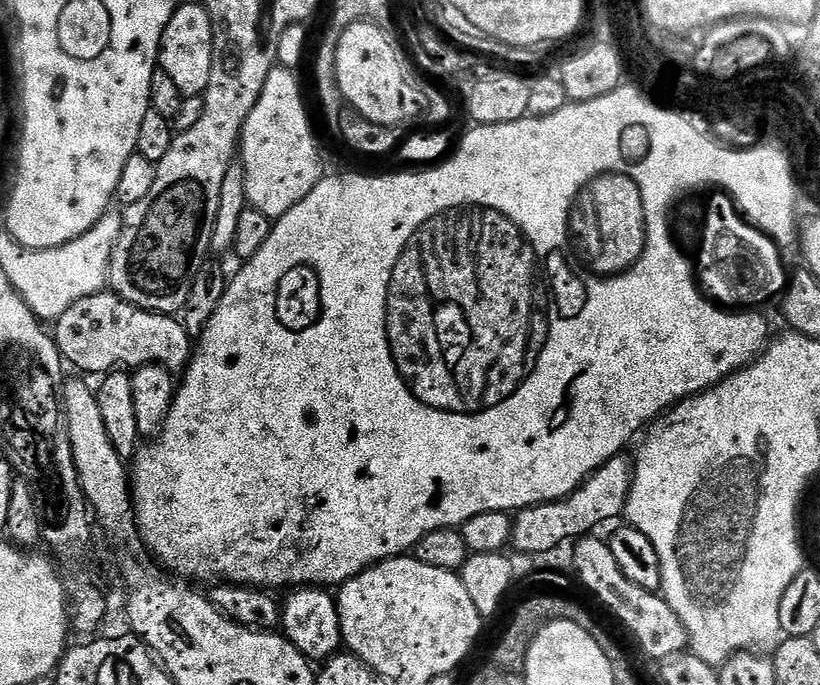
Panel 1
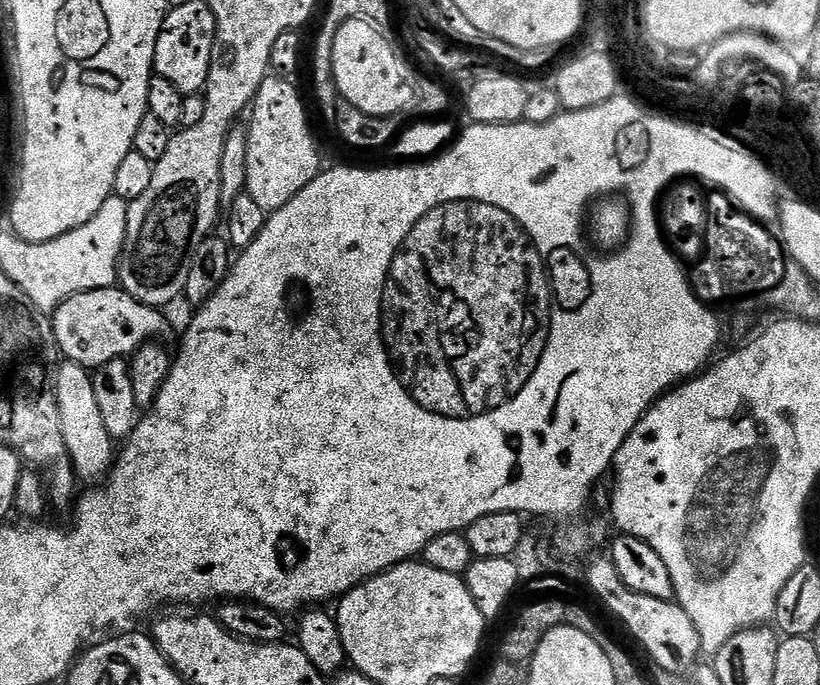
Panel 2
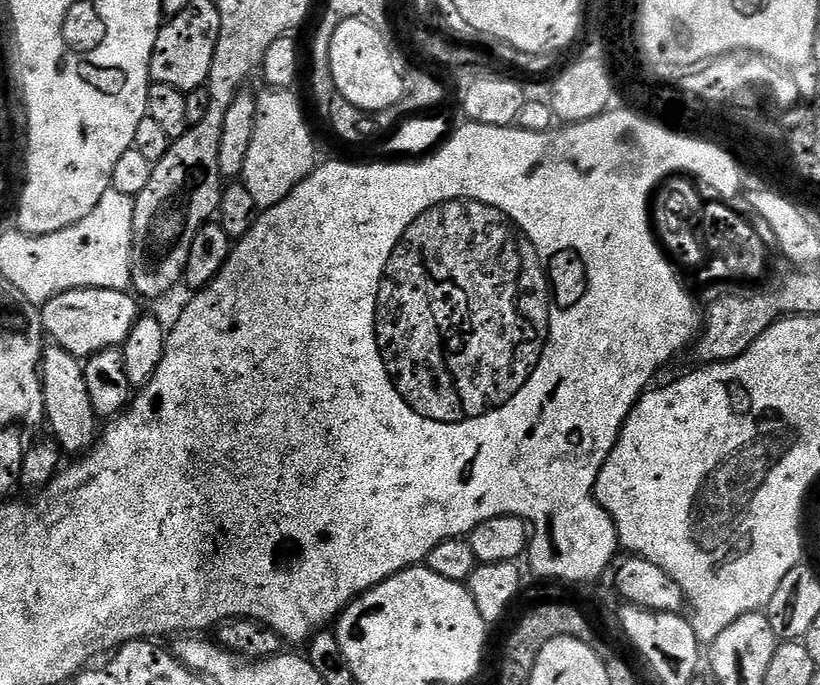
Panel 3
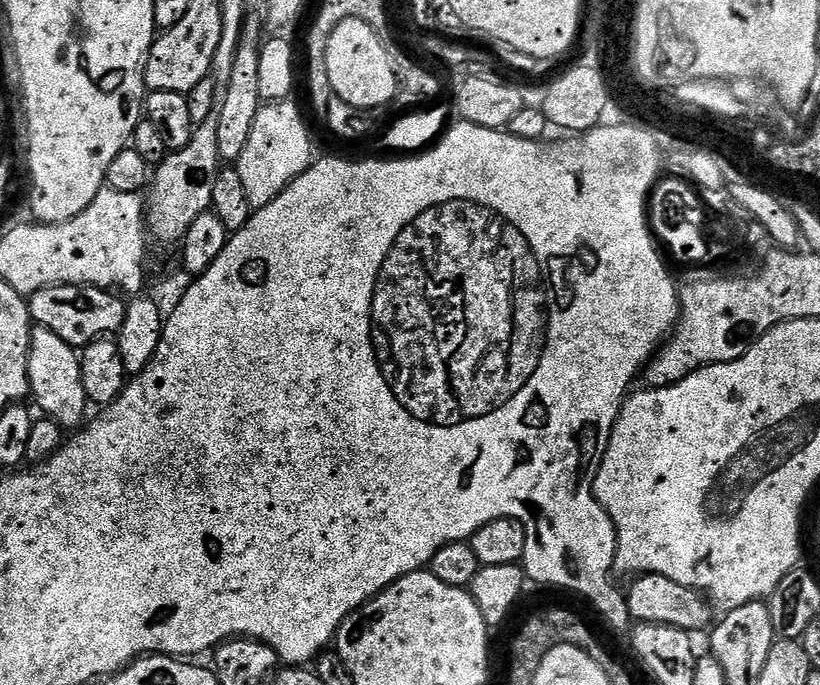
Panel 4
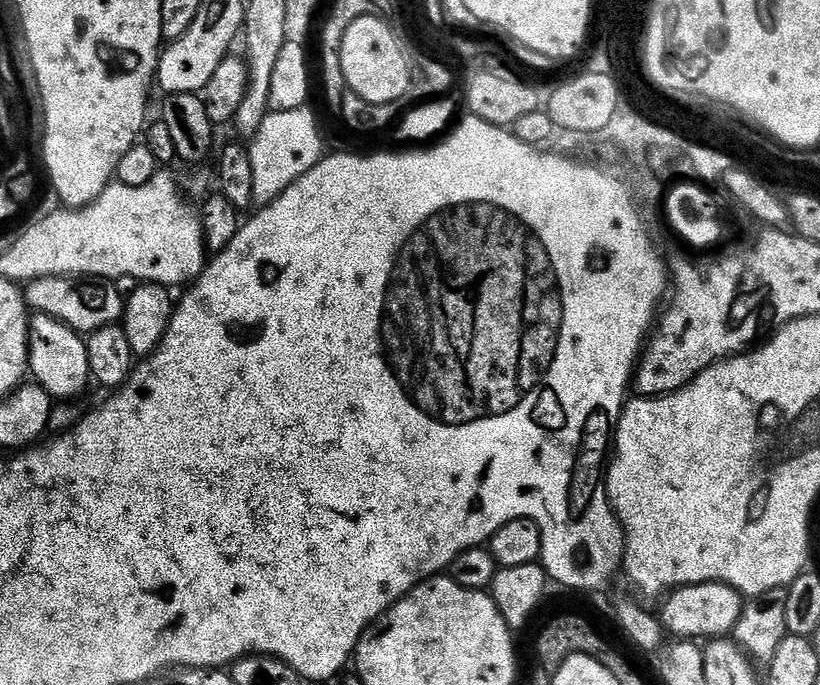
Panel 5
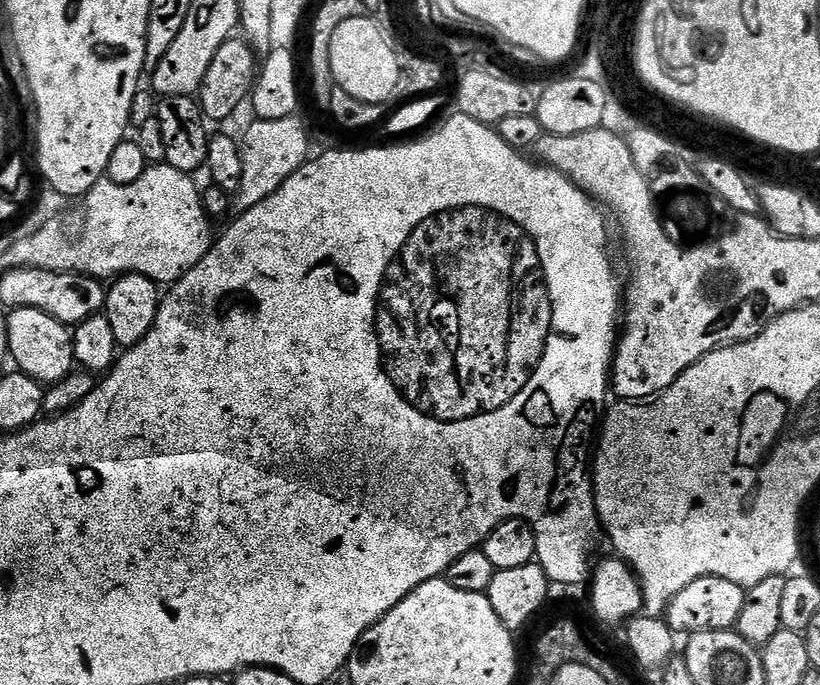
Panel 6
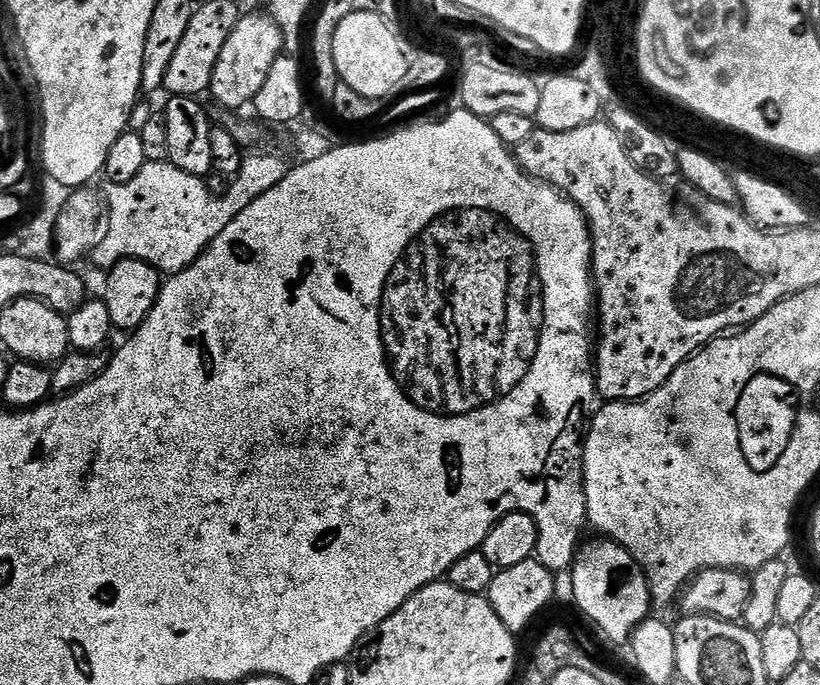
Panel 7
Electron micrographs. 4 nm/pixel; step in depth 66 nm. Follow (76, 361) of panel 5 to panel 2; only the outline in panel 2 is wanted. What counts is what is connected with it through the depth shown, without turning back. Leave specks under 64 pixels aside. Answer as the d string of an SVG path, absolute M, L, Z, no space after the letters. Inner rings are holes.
M61 363L56 369L56 405L62 422L62 439L66 441L66 450L72 460L71 471L79 479L81 476L84 480L103 481L114 463L114 441L106 434L102 413L98 411L92 372L80 364Z

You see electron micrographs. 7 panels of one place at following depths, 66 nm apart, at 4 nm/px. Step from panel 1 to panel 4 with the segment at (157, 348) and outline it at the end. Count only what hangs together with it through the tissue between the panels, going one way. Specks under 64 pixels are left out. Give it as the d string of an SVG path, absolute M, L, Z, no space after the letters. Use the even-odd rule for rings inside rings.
M55 284L27 297L28 313L39 327L58 334L71 348L83 350L94 340L119 333L126 307L125 301L119 298L115 291L93 288L91 284Z

